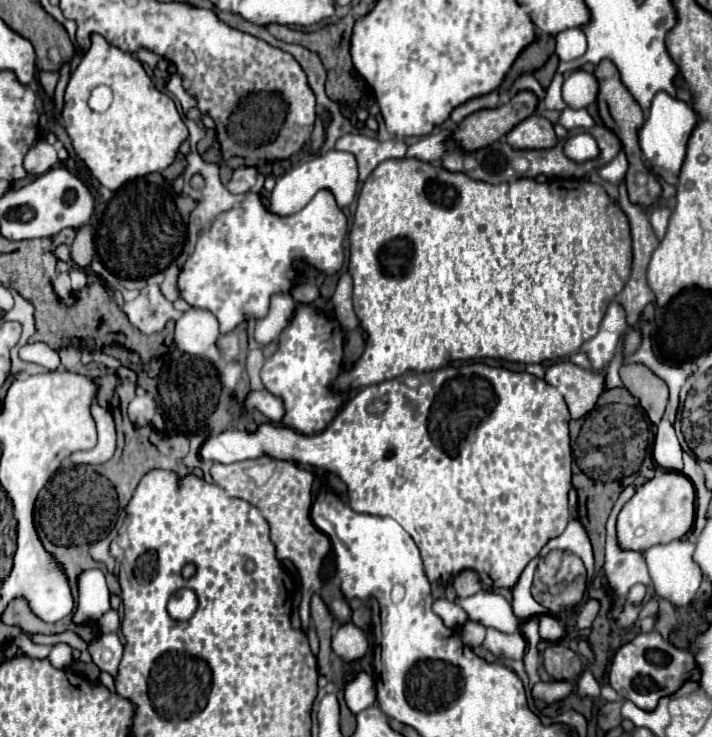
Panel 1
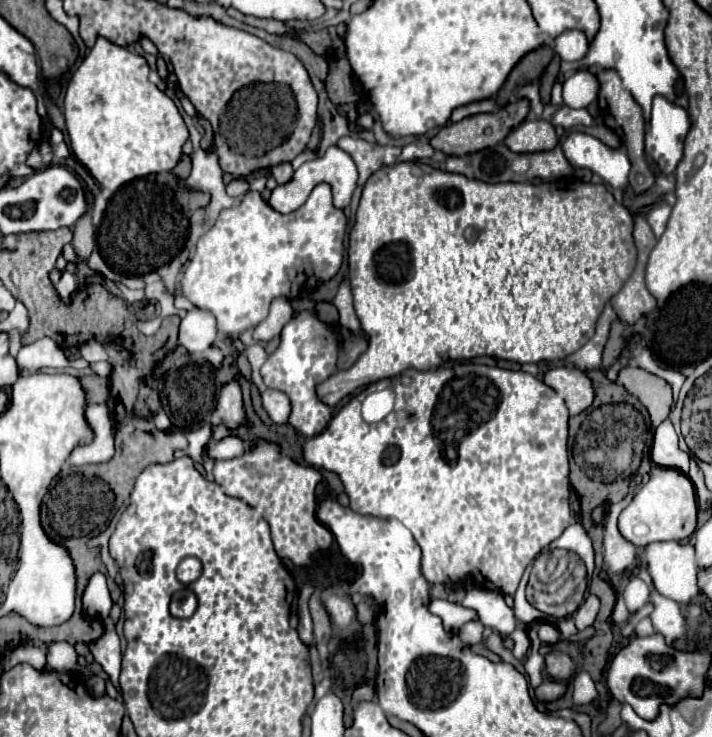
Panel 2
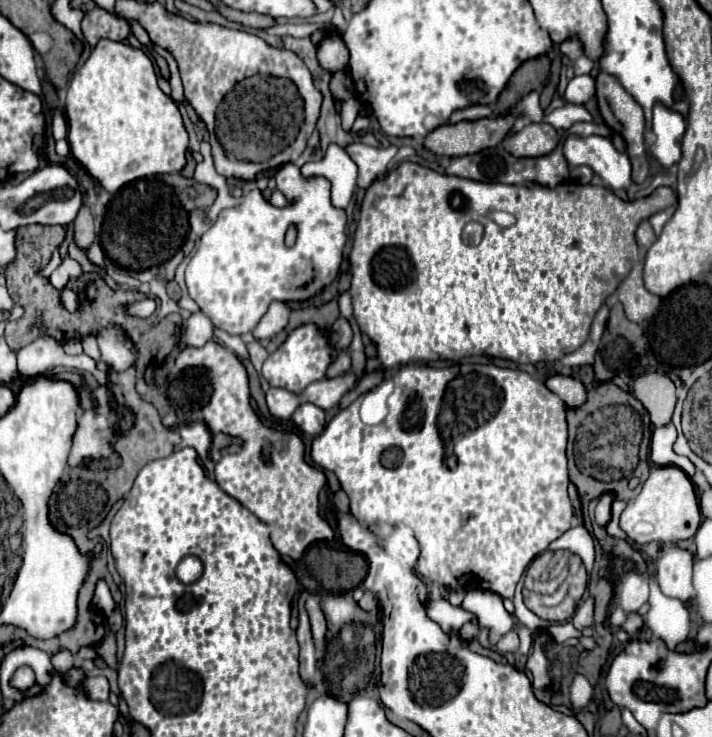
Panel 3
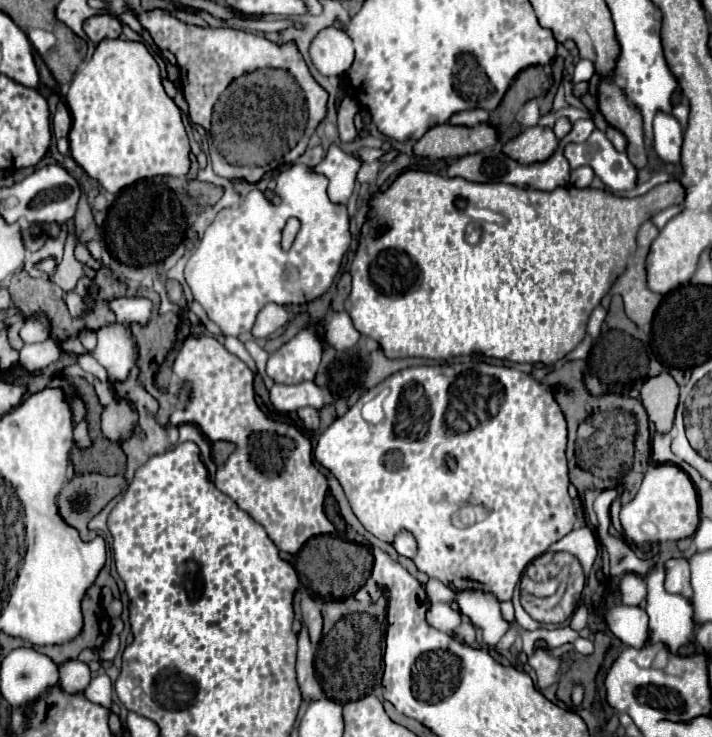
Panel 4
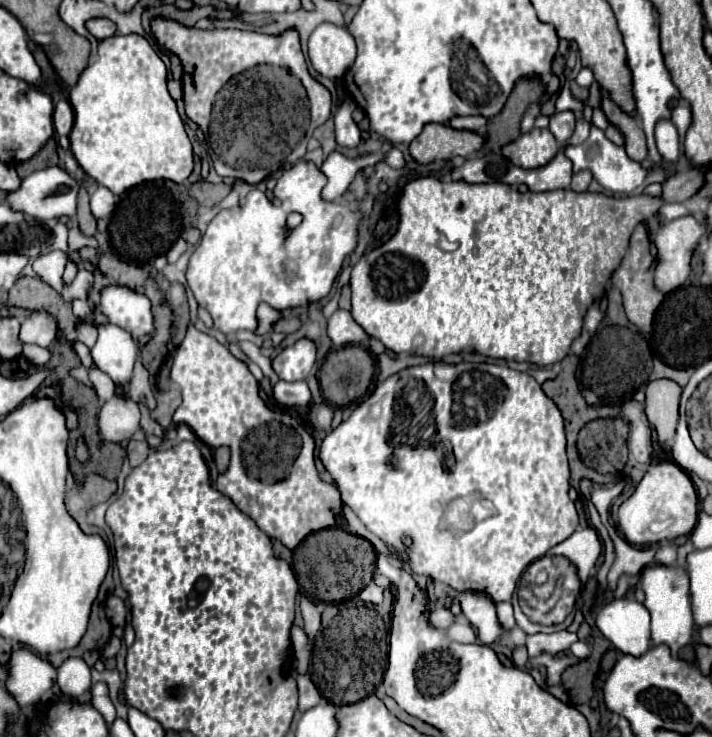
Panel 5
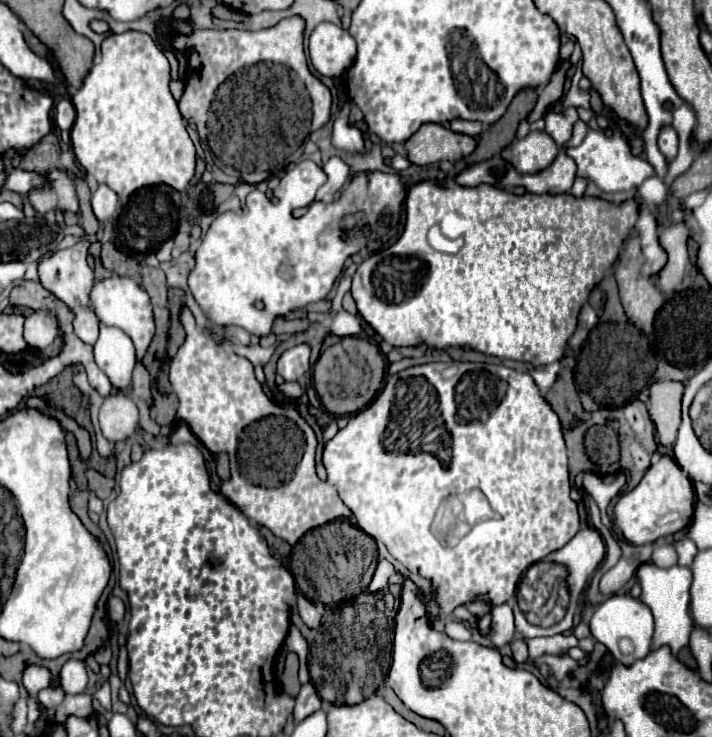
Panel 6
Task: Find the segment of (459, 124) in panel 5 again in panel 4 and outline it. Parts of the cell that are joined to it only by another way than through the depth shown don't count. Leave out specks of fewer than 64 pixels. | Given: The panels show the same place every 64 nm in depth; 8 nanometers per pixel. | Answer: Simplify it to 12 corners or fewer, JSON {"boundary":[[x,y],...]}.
{"boundary":[[482,108],[456,112],[450,124],[476,126],[488,122],[490,112]]}

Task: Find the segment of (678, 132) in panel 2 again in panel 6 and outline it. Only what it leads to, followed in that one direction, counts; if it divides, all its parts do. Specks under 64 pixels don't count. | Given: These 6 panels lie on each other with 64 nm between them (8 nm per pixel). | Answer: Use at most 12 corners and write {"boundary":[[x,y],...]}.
{"boundary":[[665,126],[658,136],[658,148],[667,160],[676,158],[678,135]]}

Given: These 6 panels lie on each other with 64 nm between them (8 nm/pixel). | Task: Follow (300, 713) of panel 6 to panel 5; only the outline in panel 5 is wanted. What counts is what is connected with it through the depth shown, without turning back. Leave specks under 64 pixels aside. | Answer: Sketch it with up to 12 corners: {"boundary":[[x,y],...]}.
{"boundary":[[298,674],[298,708],[302,712],[322,702],[310,674]]}

